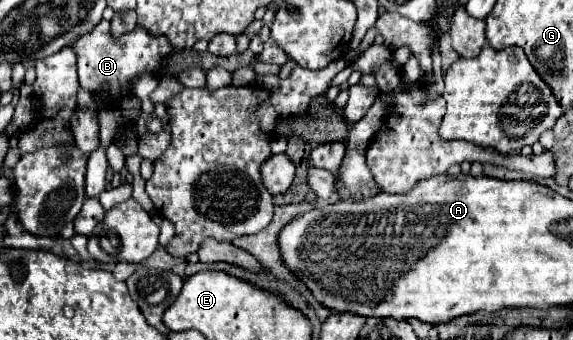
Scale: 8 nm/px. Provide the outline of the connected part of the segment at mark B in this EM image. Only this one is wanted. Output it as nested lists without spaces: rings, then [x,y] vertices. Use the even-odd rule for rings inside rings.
[[[101,21],[91,33],[83,35],[75,45],[73,51],[77,55],[77,67],[79,67],[79,83],[87,91],[99,91],[109,89],[111,99],[117,103],[121,95],[127,95],[131,77],[145,73],[151,73],[159,69],[161,59],[171,53],[171,45],[165,37],[153,37],[143,31],[143,27],[137,27],[135,31],[113,39],[109,33],[109,21]]]

